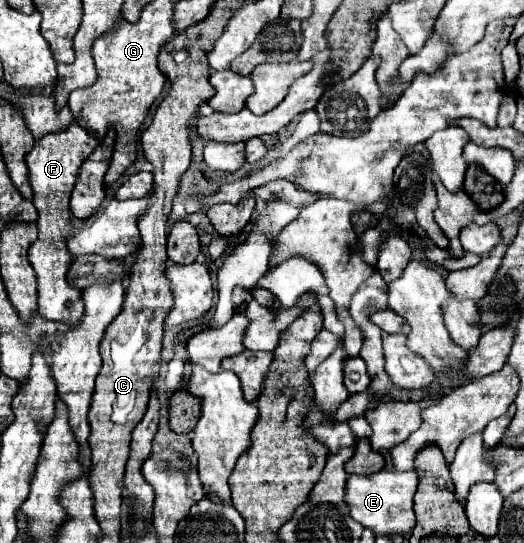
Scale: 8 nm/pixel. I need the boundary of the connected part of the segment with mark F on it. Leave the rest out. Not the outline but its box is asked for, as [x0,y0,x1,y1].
[25,121,99,325]

